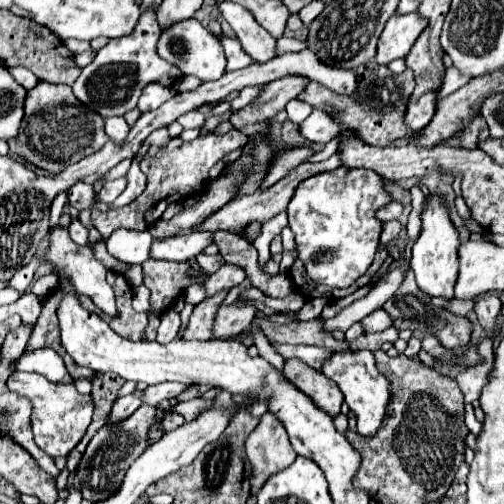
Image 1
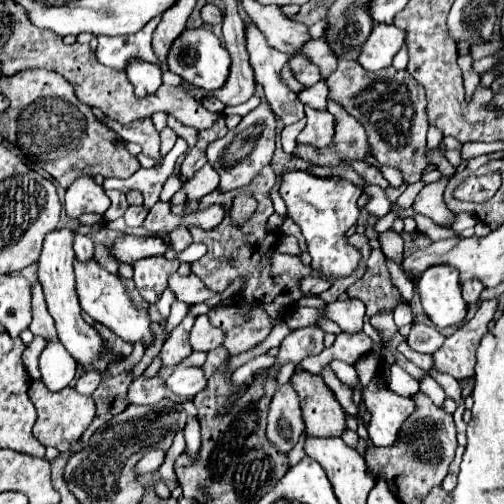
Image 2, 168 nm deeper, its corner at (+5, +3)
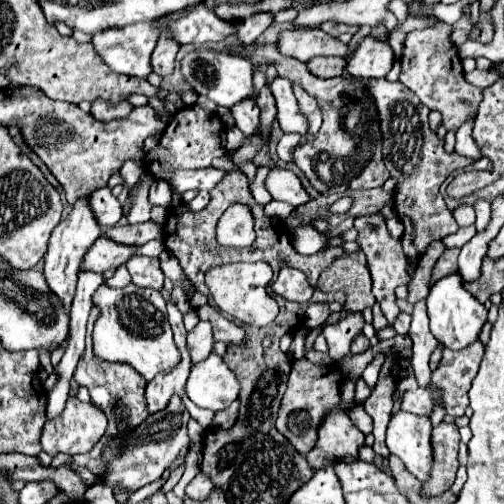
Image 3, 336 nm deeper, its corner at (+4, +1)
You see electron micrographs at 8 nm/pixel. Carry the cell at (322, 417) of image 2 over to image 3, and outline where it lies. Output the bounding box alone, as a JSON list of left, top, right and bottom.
[306,410,364,470]

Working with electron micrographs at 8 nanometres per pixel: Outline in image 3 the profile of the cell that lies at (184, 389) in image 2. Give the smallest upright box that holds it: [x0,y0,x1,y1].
[186,352,240,412]

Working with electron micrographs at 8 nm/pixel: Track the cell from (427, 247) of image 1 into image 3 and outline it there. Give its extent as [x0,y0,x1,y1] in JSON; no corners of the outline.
[426,274,488,350]

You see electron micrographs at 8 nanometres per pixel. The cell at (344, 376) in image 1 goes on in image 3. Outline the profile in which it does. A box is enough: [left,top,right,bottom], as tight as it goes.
[386,412,432,482]

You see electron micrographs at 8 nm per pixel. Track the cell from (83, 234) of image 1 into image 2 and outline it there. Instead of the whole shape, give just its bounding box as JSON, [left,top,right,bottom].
[73,232,93,260]

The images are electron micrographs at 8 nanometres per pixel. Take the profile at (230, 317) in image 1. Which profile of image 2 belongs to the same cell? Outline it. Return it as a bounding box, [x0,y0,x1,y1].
[191,316,225,352]

